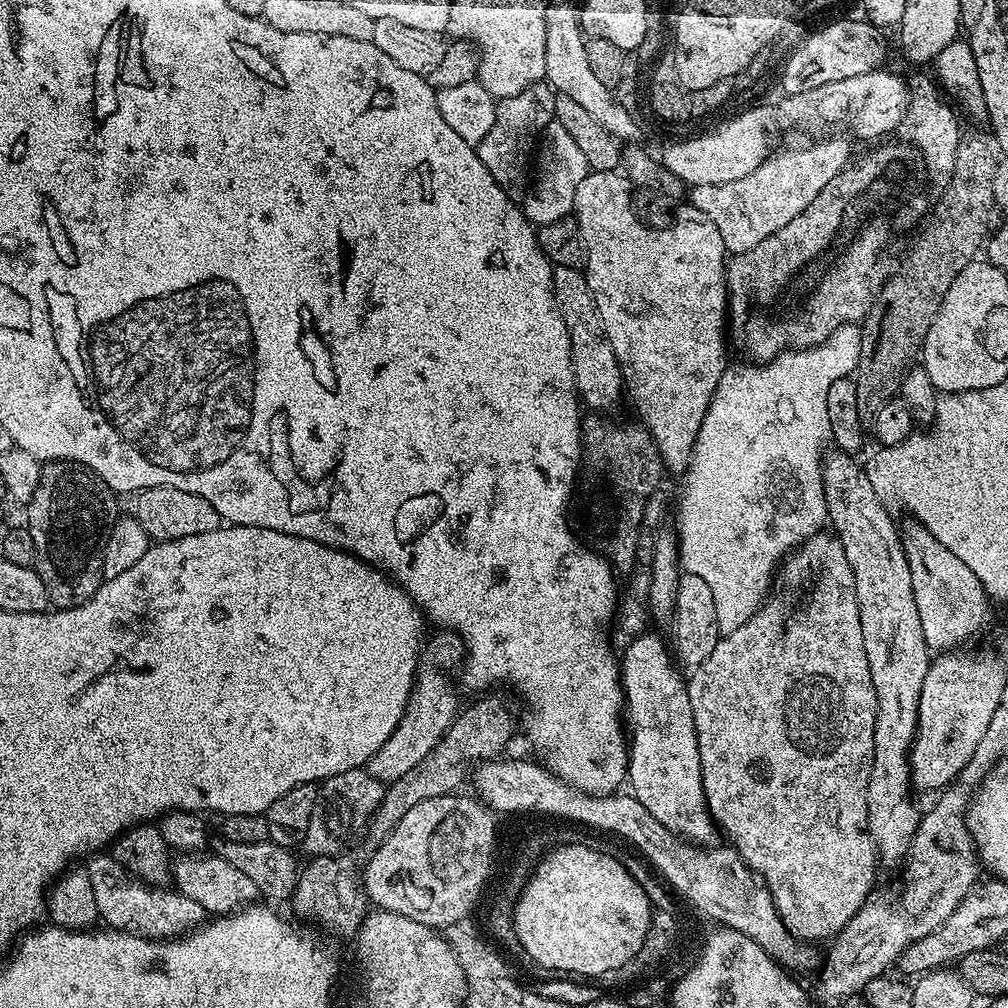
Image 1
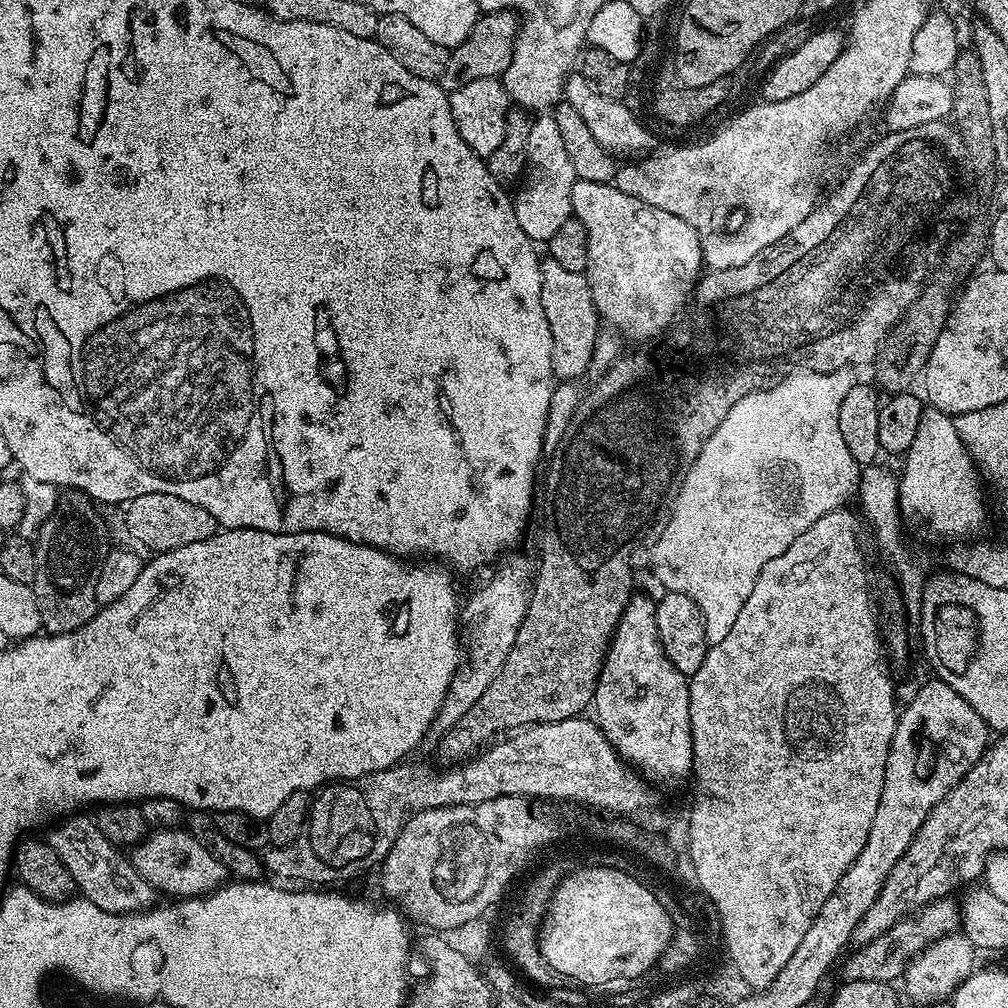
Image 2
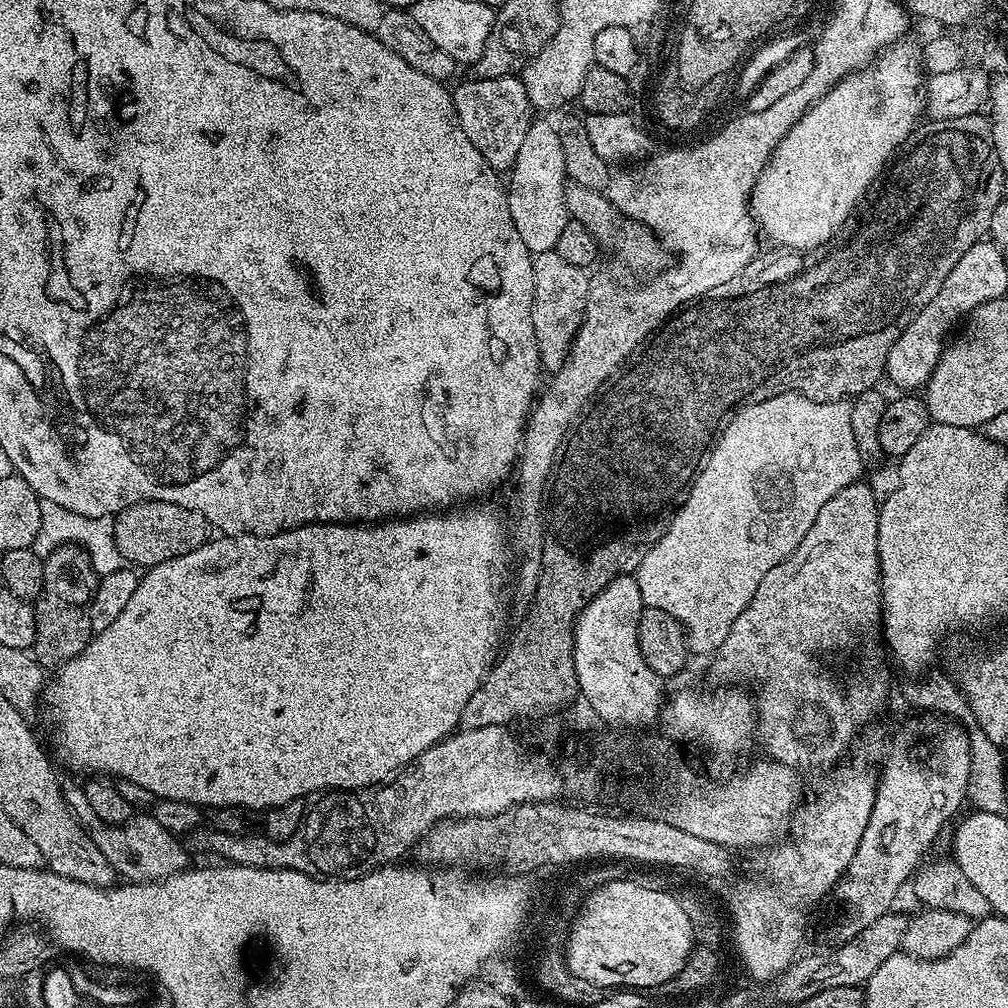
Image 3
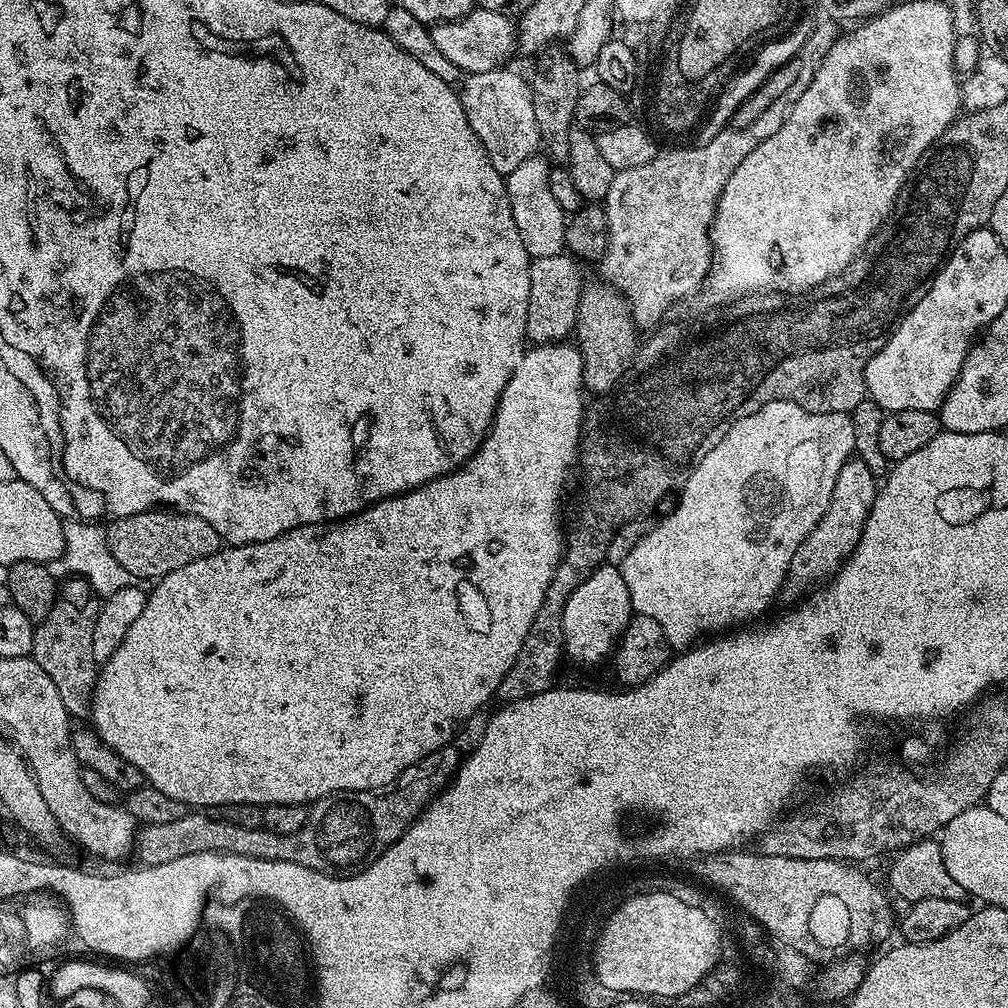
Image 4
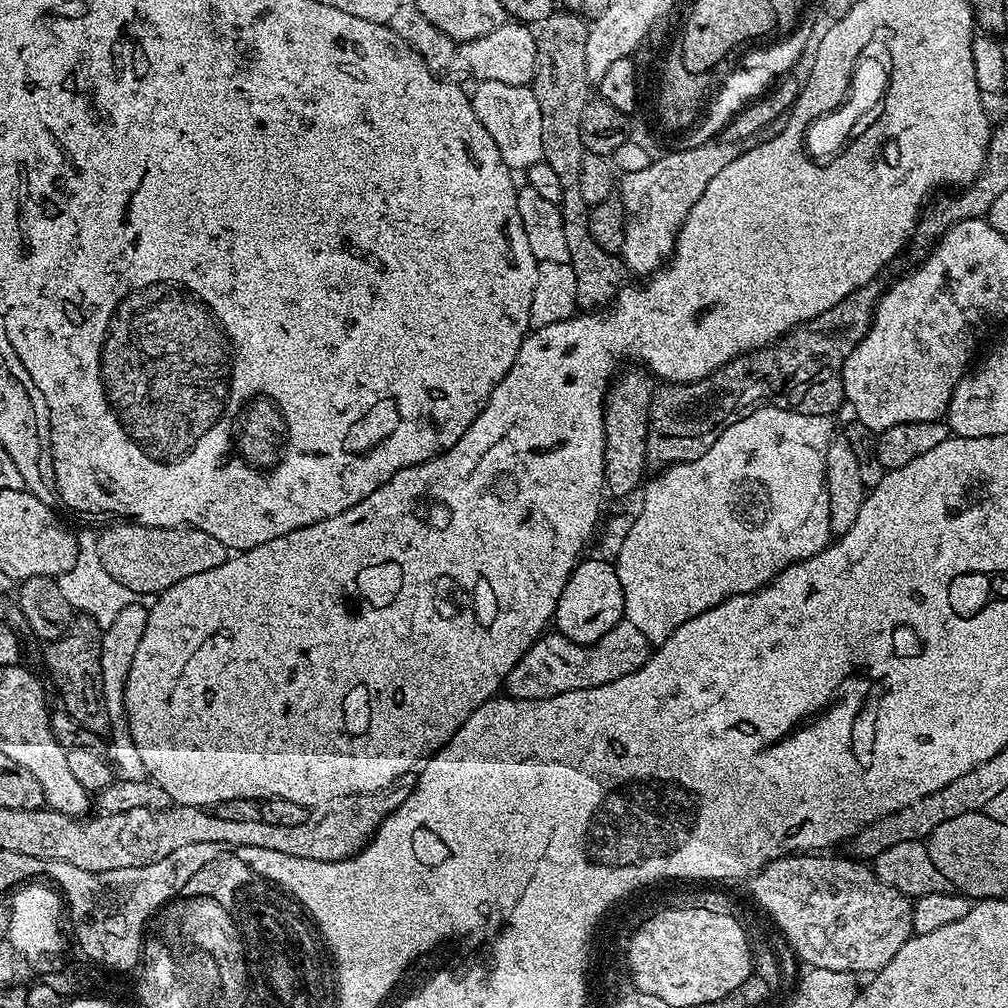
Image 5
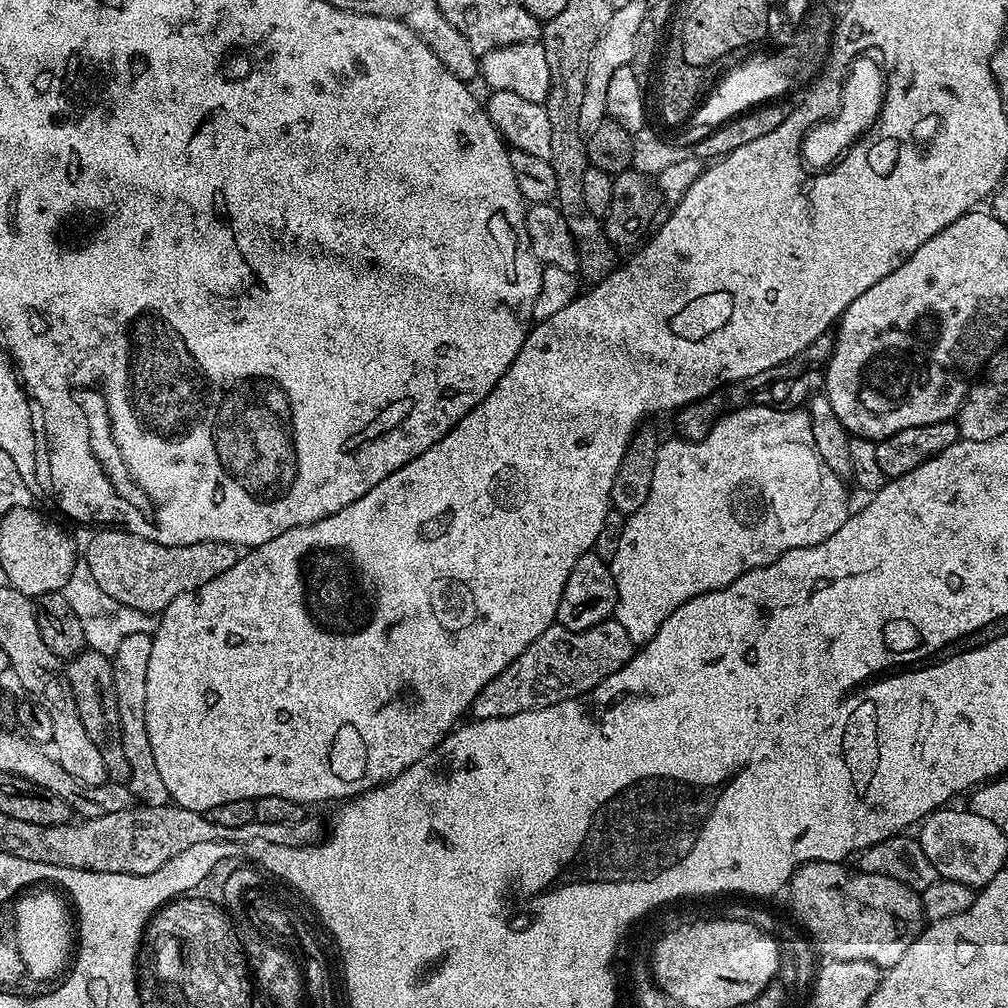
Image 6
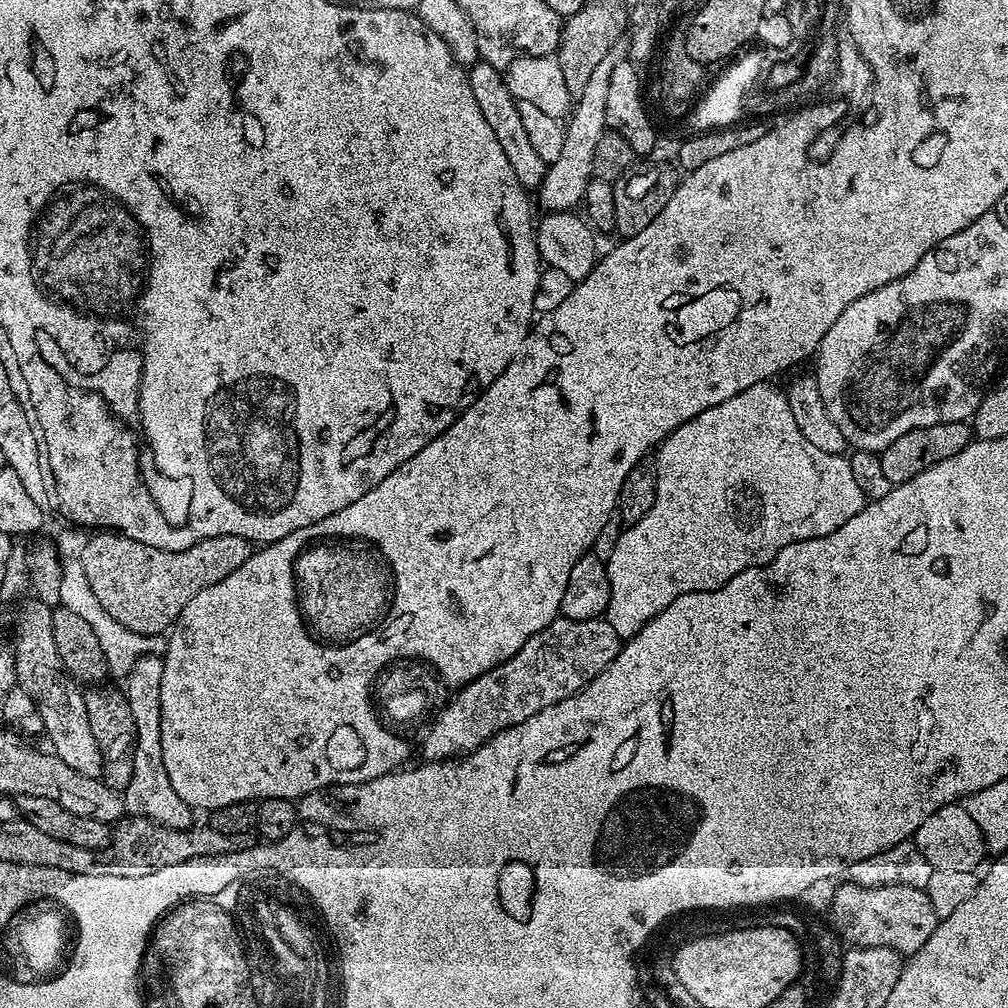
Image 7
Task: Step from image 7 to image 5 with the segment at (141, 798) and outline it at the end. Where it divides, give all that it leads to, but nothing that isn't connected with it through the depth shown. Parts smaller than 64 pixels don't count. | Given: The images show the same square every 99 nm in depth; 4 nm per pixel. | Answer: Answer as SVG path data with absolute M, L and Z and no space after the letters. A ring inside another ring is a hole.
M138 603L126 606L126 610L122 610L118 618L114 618L110 627L103 629L102 694L106 698L106 714L110 725L110 737L112 736L107 755L114 765L115 775L130 782L138 782L148 776L146 766L142 762L142 754L138 754L138 746L134 746L134 738L128 729L128 717L124 706L126 678L130 674L134 654L138 654L138 642L144 640L144 631L148 624L148 608L143 603Z

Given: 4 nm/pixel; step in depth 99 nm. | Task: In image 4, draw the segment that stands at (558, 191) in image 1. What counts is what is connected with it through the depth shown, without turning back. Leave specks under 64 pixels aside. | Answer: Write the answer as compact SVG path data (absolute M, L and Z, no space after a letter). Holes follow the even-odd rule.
M537 154L526 158L526 162L522 162L522 166L518 166L518 170L514 170L506 178L510 210L514 214L514 226L518 226L518 234L522 234L522 242L532 260L554 258L565 251L566 210L558 206L558 201L550 191L551 173L549 161L543 155Z

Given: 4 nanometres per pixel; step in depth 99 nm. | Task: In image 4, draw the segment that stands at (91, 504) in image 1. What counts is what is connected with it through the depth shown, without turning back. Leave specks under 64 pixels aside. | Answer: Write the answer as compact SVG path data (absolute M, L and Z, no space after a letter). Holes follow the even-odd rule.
M70 576L59 585L58 595L54 606L50 610L50 614L44 620L39 621L34 628L34 642L32 643L31 659L38 662L38 666L42 666L42 670L46 670L46 674L50 674L50 682L54 682L54 687L58 689L58 695L62 697L62 706L66 706L69 717L77 718L76 716L87 717L92 711L92 694L96 690L96 678L98 675L98 665L94 658L94 626L98 622L98 614L100 613L101 601L94 598L92 587L81 576Z

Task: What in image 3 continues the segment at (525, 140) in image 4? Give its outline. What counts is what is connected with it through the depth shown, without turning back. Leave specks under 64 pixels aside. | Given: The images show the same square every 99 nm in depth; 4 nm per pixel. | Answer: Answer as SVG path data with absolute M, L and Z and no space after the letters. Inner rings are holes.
M519 75L502 78L469 78L457 88L451 89L454 110L466 138L478 146L478 154L490 162L497 172L504 174L511 169L518 149L526 138L526 130L532 125L534 109L524 89L524 81Z

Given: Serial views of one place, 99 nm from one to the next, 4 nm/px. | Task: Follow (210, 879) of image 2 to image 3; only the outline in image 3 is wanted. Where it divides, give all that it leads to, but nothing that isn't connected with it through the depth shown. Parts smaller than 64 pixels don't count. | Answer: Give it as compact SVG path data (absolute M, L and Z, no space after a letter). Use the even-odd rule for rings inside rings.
M152 814L133 815L125 824L97 823L95 827L90 832L94 846L106 854L106 860L125 881L149 884L170 878L189 867L185 841L160 826Z

